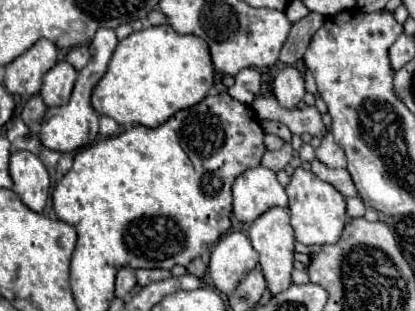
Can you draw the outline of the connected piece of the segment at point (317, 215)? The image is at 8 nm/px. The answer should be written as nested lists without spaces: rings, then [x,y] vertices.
[[[299,167],[295,169],[291,183],[287,185],[289,195],[289,215],[291,227],[295,229],[295,239],[309,247],[321,247],[327,243],[337,243],[343,227],[347,223],[345,197],[327,181],[321,181],[315,173]]]

